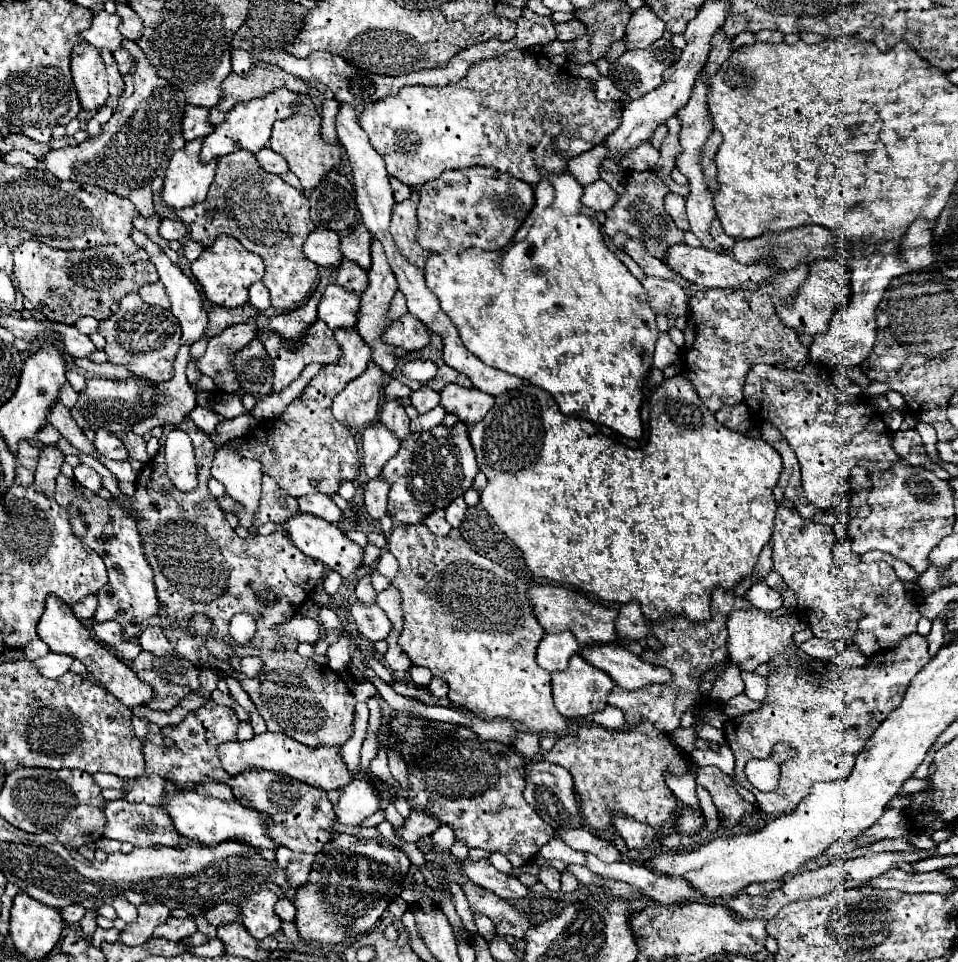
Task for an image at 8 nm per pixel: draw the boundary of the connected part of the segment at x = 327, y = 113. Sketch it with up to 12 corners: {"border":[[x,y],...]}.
{"border":[[338,100],[322,102],[322,138],[336,142]]}

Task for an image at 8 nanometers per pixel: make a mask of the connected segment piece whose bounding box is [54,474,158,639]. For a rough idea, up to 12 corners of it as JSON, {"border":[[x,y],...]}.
{"border":[[64,474],[54,500],[100,554],[96,622],[125,639],[158,614],[134,520]]}

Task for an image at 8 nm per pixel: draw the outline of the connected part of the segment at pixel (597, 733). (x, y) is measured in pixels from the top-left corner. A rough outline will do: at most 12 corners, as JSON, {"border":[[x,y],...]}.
{"border":[[646,720],[584,724],[544,760],[572,774],[594,830],[618,810],[668,832],[662,772],[690,764]]}

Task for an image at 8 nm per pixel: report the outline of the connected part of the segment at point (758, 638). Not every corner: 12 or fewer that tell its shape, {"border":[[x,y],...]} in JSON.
{"border":[[758,608],[728,616],[728,654],[754,672],[776,654],[800,656],[794,616]]}

